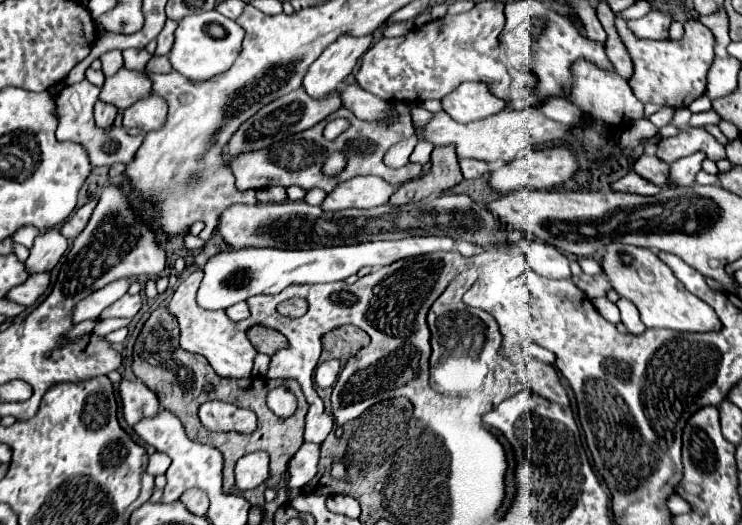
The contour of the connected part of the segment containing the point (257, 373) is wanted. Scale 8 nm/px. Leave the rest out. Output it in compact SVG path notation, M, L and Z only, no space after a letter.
M257 355L255 357L255 365L253 365L253 377L265 377L269 367L269 355Z

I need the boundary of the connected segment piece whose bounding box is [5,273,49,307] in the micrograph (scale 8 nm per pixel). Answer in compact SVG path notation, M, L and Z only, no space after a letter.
M37 273L37 275L31 275L23 285L9 289L5 299L23 307L31 307L45 293L47 287L49 287L49 273Z

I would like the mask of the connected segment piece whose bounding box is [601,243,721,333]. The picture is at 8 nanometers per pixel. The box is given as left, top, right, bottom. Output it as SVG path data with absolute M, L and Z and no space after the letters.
M613 243L607 247L601 265L613 289L639 309L645 327L663 327L663 329L687 331L687 333L707 333L721 329L721 321L713 311L713 307L709 307L705 301L689 293L683 287L683 283L673 275L673 271L653 251L643 247Z

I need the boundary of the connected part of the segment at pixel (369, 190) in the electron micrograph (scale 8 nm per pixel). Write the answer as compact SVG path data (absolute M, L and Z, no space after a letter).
M375 175L355 177L349 181L337 183L337 187L327 193L327 197L321 203L323 211L339 211L339 209L371 209L377 205L383 205L389 201L391 193L395 189Z

